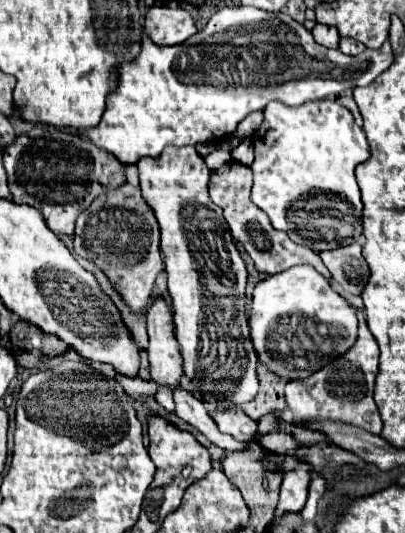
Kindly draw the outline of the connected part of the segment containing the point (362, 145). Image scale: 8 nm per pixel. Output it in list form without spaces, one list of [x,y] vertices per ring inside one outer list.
[[[327,99],[307,101],[299,107],[285,107],[285,105],[273,101],[265,107],[263,115],[265,115],[263,123],[253,137],[255,161],[251,163],[251,171],[253,171],[251,201],[269,215],[271,223],[277,229],[285,229],[287,209],[293,201],[297,201],[299,197],[313,195],[317,191],[343,195],[349,201],[357,199],[357,201],[353,201],[353,205],[363,207],[359,203],[359,185],[355,179],[355,167],[369,157],[369,145],[367,145],[363,129],[353,123],[353,115],[349,109],[345,109],[337,101],[327,101]]]

